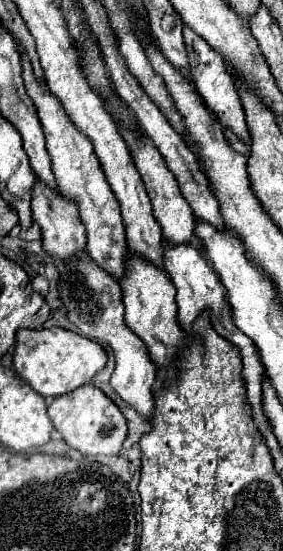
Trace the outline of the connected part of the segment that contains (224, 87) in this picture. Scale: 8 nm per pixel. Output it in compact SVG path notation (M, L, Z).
M184 25L184 43L188 49L188 59L190 59L190 67L192 67L192 77L196 81L196 89L202 95L202 99L206 101L206 105L216 113L216 117L220 119L222 125L230 127L240 139L244 139L246 143L250 143L250 133L244 121L244 109L242 109L242 101L238 97L238 91L234 87L234 81L230 79L230 75L226 73L226 65L224 59L200 37L196 35L188 25Z

